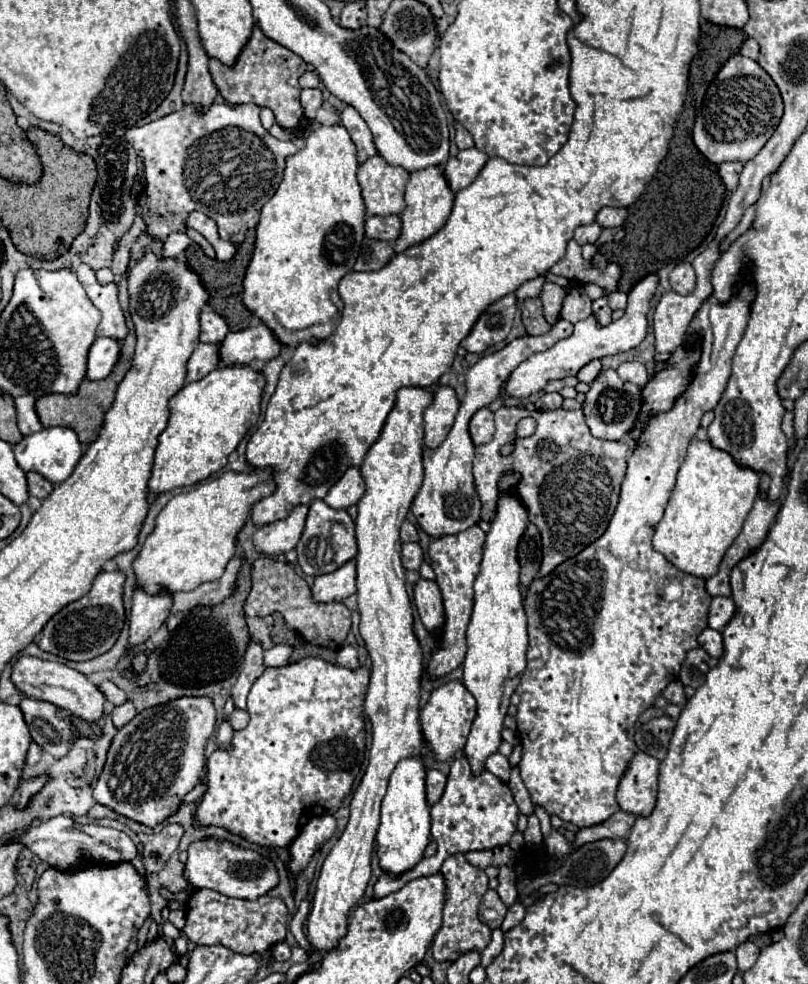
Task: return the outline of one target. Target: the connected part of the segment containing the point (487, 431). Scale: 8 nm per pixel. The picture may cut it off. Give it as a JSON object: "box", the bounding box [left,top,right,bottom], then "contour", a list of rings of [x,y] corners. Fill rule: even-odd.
{"box":[469,407,495,445],"contour":[[[487,407],[479,409],[479,411],[473,415],[471,423],[469,423],[469,433],[471,433],[471,439],[473,439],[475,445],[487,443],[487,441],[493,437],[493,433],[495,433],[493,411],[487,409]]]}

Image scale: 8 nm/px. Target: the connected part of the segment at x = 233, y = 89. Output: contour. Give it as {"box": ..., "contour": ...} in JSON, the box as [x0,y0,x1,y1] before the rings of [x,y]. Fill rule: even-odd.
{"box":[209,25,307,129],"contour":[[[257,25],[253,29],[251,39],[243,47],[237,61],[227,67],[219,59],[209,59],[211,77],[223,95],[223,99],[231,105],[239,103],[255,103],[259,107],[269,107],[275,113],[275,119],[285,129],[301,129],[301,87],[297,79],[307,71],[307,63],[289,51],[287,47],[269,39]]]}

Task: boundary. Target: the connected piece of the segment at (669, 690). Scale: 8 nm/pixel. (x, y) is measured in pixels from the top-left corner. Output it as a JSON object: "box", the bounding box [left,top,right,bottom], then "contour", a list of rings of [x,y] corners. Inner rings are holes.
{"box":[663,679,687,705],"contour":[[[677,679],[677,681],[671,681],[667,687],[665,687],[665,693],[663,697],[669,701],[669,703],[677,703],[677,705],[685,705],[687,703],[687,697],[683,693],[683,683]]]}

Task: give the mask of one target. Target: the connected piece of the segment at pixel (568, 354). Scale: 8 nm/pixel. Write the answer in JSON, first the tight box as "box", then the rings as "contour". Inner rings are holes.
{"box":[507,275,659,397],"contour":[[[647,275],[645,279],[641,279],[629,293],[629,303],[625,309],[625,315],[619,321],[613,321],[607,327],[601,327],[595,323],[595,317],[587,317],[585,321],[575,323],[575,331],[571,337],[561,339],[555,347],[551,347],[549,351],[543,353],[533,353],[529,359],[525,359],[511,375],[507,381],[507,393],[511,397],[529,397],[533,393],[539,393],[545,389],[545,385],[549,381],[555,379],[565,379],[569,375],[577,375],[577,371],[587,365],[593,359],[603,359],[607,355],[615,355],[621,351],[629,351],[633,347],[637,347],[647,333],[647,311],[649,311],[649,301],[651,295],[657,287],[659,279],[657,275]]]}

